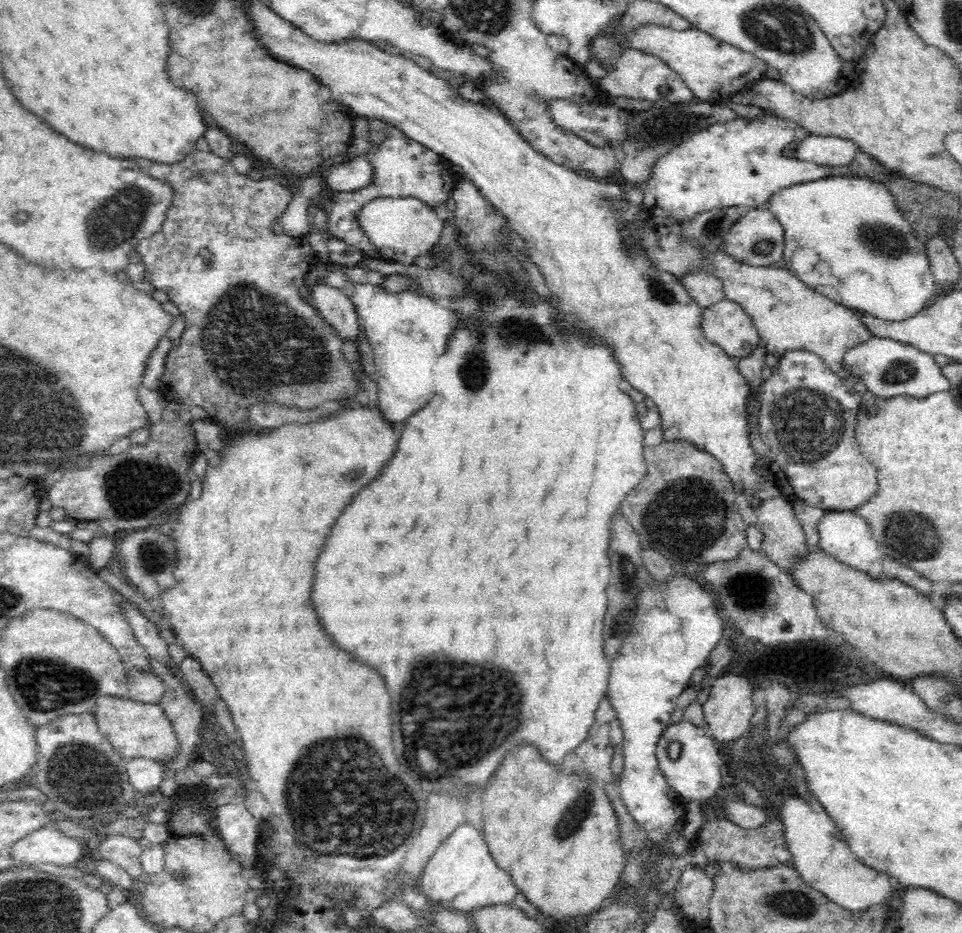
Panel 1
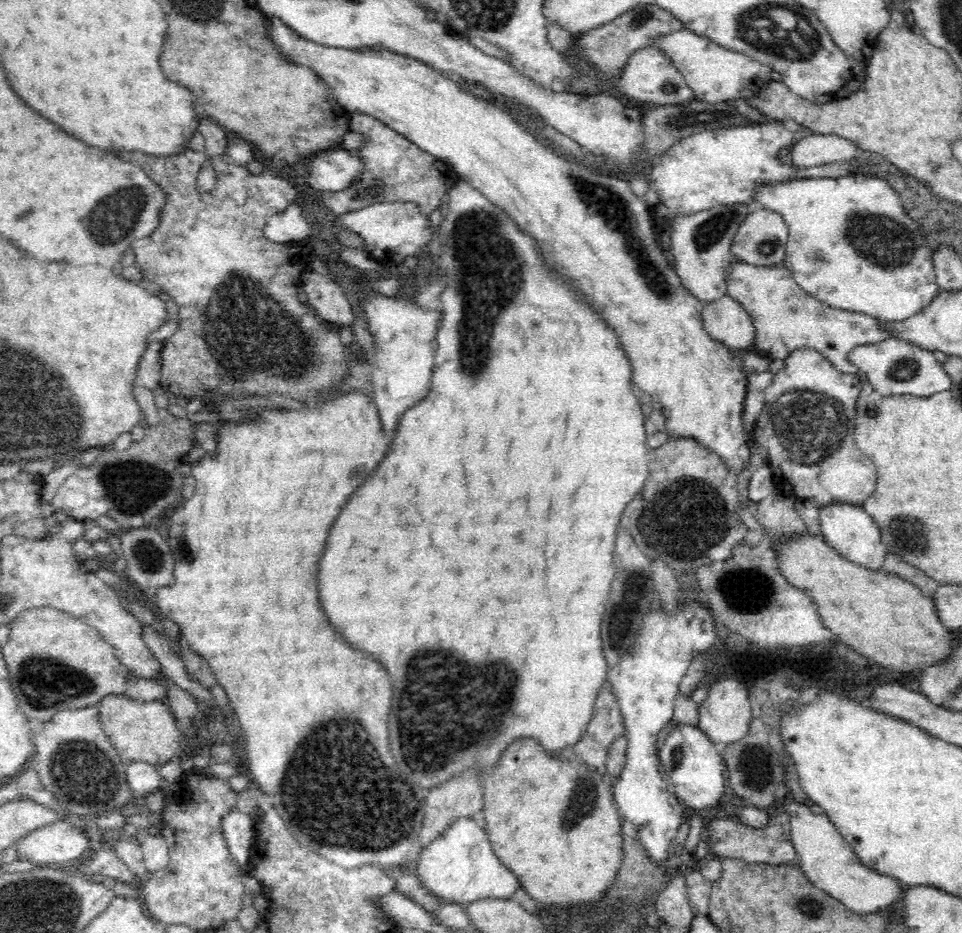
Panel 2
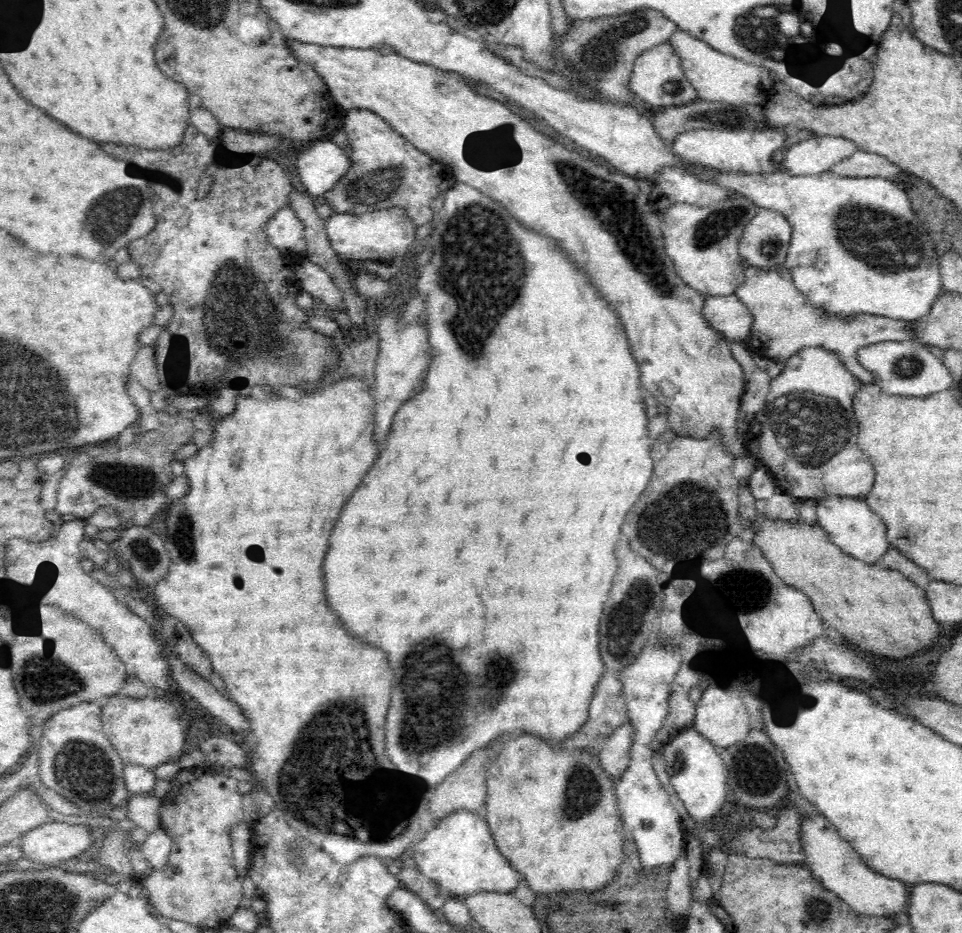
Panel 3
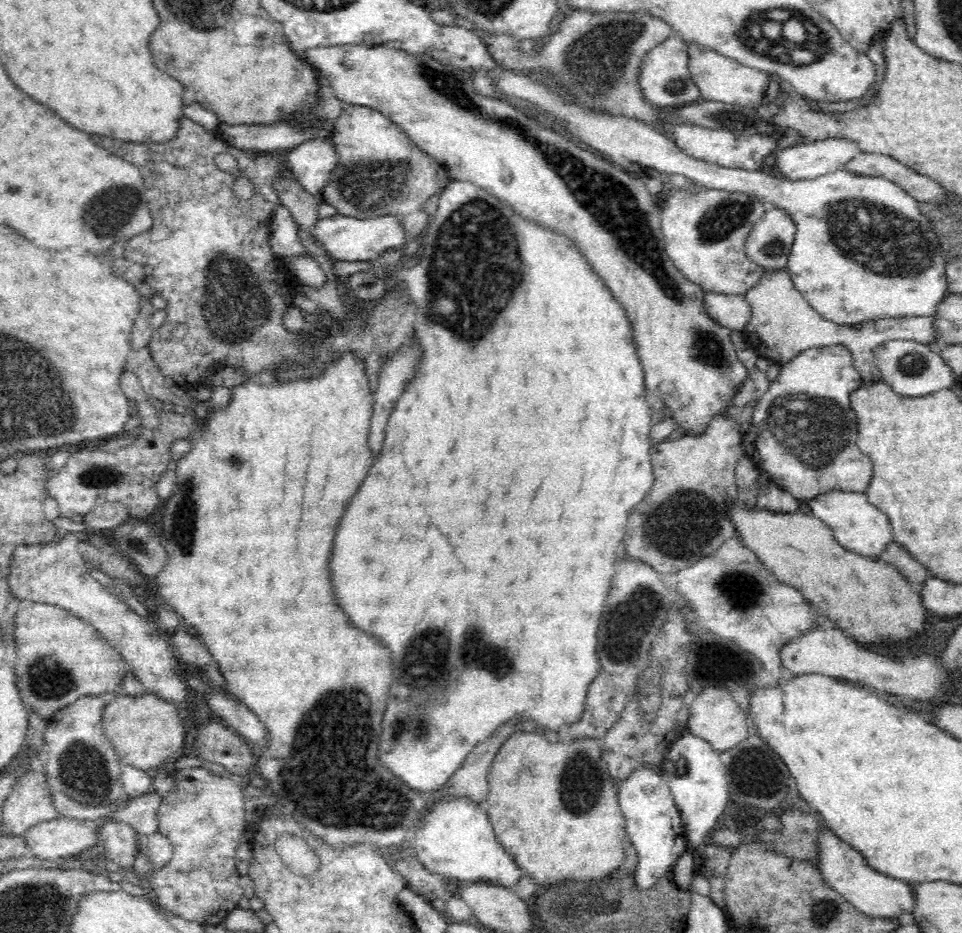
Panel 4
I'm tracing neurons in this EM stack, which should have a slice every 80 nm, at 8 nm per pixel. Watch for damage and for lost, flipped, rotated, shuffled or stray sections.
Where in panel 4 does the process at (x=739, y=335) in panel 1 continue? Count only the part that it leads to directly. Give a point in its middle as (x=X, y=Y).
(x=733, y=312)

